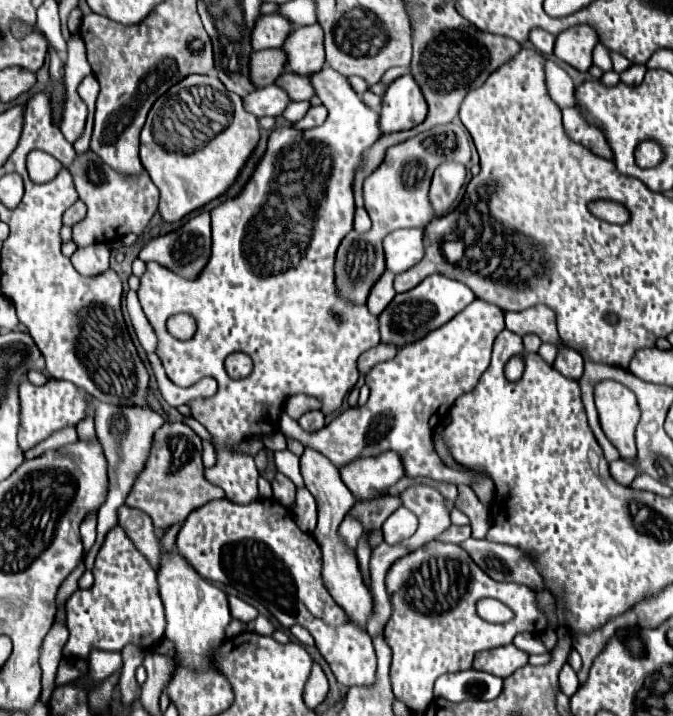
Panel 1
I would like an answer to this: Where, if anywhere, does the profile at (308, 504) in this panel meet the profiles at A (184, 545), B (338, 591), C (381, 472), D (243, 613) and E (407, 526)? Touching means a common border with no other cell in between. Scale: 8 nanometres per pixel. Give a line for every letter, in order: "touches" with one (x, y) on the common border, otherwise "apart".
A: touches (296, 523)
B: touches (316, 507)
C: apart
D: apart
E: apart

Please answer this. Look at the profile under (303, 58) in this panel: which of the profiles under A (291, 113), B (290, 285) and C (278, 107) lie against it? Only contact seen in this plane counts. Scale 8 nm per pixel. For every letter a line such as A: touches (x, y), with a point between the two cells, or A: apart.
A: apart
B: touches (317, 71)
C: apart

